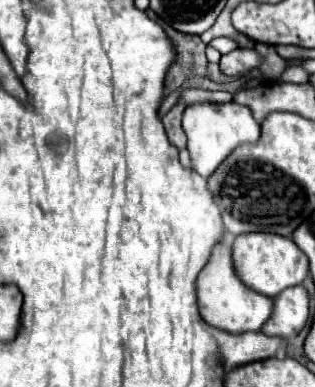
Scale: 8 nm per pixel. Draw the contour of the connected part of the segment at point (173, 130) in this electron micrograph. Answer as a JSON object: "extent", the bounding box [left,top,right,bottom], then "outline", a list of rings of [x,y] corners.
{"extent":[163,102,187,150],"outline":[[[177,102],[177,104],[163,116],[163,124],[165,124],[165,130],[167,130],[169,142],[171,142],[173,146],[177,146],[179,150],[185,148],[185,142],[183,142],[183,128],[181,128],[181,116],[183,116],[185,108],[187,108],[185,102]]]}

